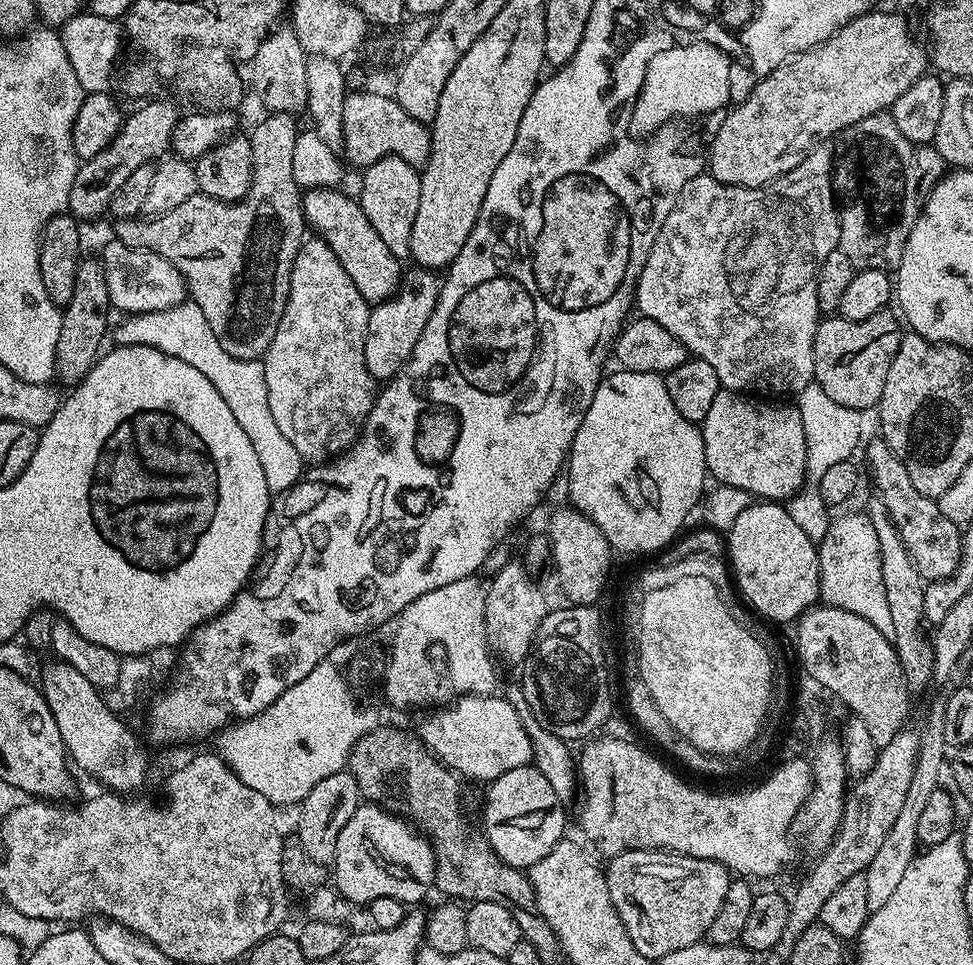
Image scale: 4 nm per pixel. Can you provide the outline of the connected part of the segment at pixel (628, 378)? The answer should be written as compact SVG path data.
M616 370L613 376L601 379L594 402L590 402L590 410L586 410L586 418L574 434L566 476L567 472L571 507L590 517L617 553L656 552L681 535L683 524L704 492L708 476L704 435L697 425L678 414L661 373Z

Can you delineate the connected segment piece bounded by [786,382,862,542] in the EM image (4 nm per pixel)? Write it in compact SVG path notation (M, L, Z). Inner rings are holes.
M815 382L808 384L798 393L798 407L802 416L803 429L806 430L806 483L791 500L787 501L788 513L806 530L811 540L819 542L826 534L830 523L829 509L820 493L820 479L830 466L838 462L846 462L857 454L856 447L860 444L861 413L841 403L834 402Z

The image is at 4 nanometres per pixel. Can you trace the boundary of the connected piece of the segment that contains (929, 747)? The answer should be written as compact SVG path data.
M941 694L932 700L932 705L928 708L928 721L920 732L920 749L918 750L917 765L914 766L914 776L907 787L907 795L903 801L902 810L899 811L898 818L890 827L889 834L883 839L883 845L879 847L878 854L871 859L867 869L862 873L866 878L866 902L869 913L876 912L894 895L894 889L899 885L901 878L906 874L906 866L918 854L918 822L921 820L921 813L925 808L925 803L929 800L930 794L936 788L941 787L940 763L946 760L946 745L942 738L942 726L944 725L944 715L946 715L947 695Z

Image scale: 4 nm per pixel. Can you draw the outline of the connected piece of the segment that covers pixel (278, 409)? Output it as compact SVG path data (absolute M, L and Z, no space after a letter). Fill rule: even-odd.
M319 238L305 239L304 243L300 245L296 261L292 267L290 294L284 307L284 316L280 319L278 330L262 357L265 368L266 388L269 390L270 411L274 416L274 422L278 424L278 429L281 430L285 441L290 442L295 450L298 450L303 463L308 466L324 464L328 460L333 460L335 456L339 456L340 453L345 452L352 446L352 443L360 437L360 431L363 430L366 418L370 414L372 404L376 401L378 395L377 381L373 380L372 375L366 370L366 362L364 361L364 329L368 327L370 305L367 300L362 298L362 294L358 291L347 290L348 292L340 292L340 280L342 284L340 263L334 254L334 250L330 250L330 246ZM331 316L348 316L348 320L328 320Z

